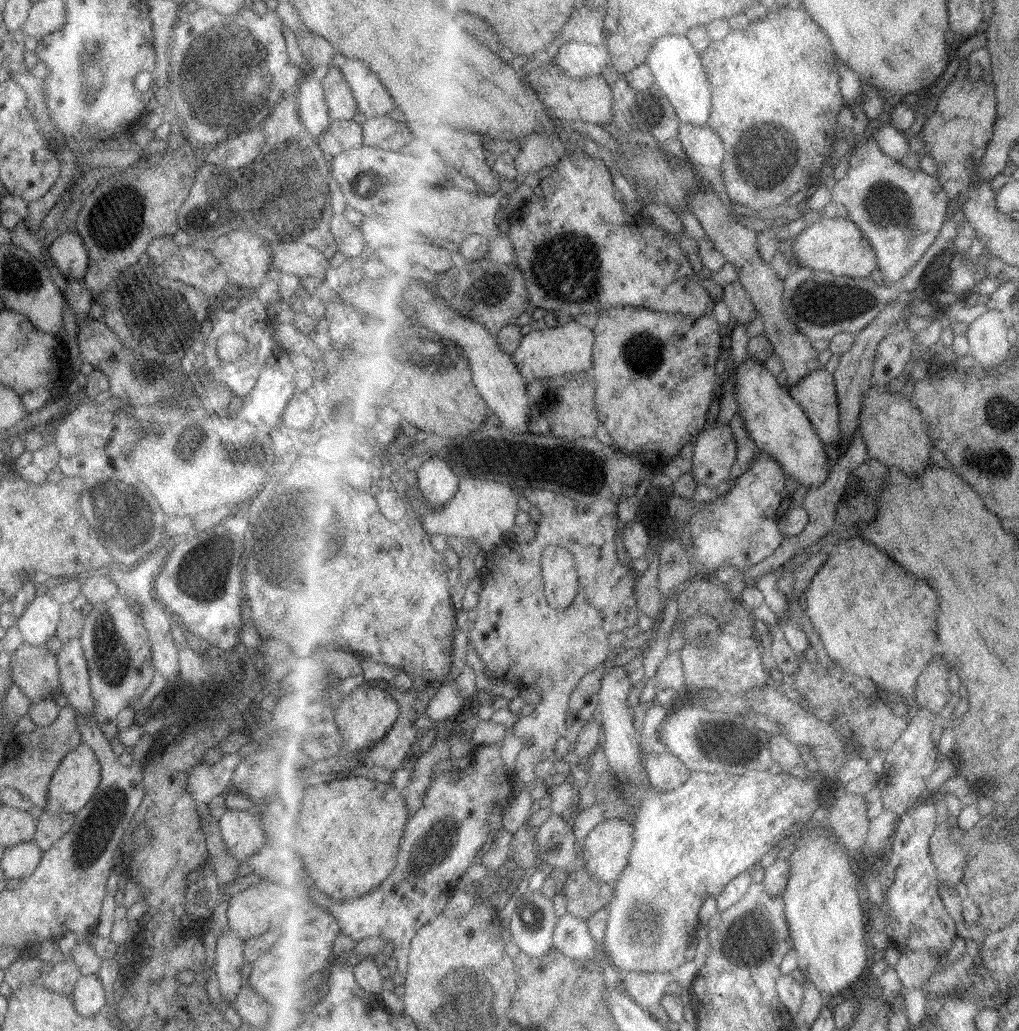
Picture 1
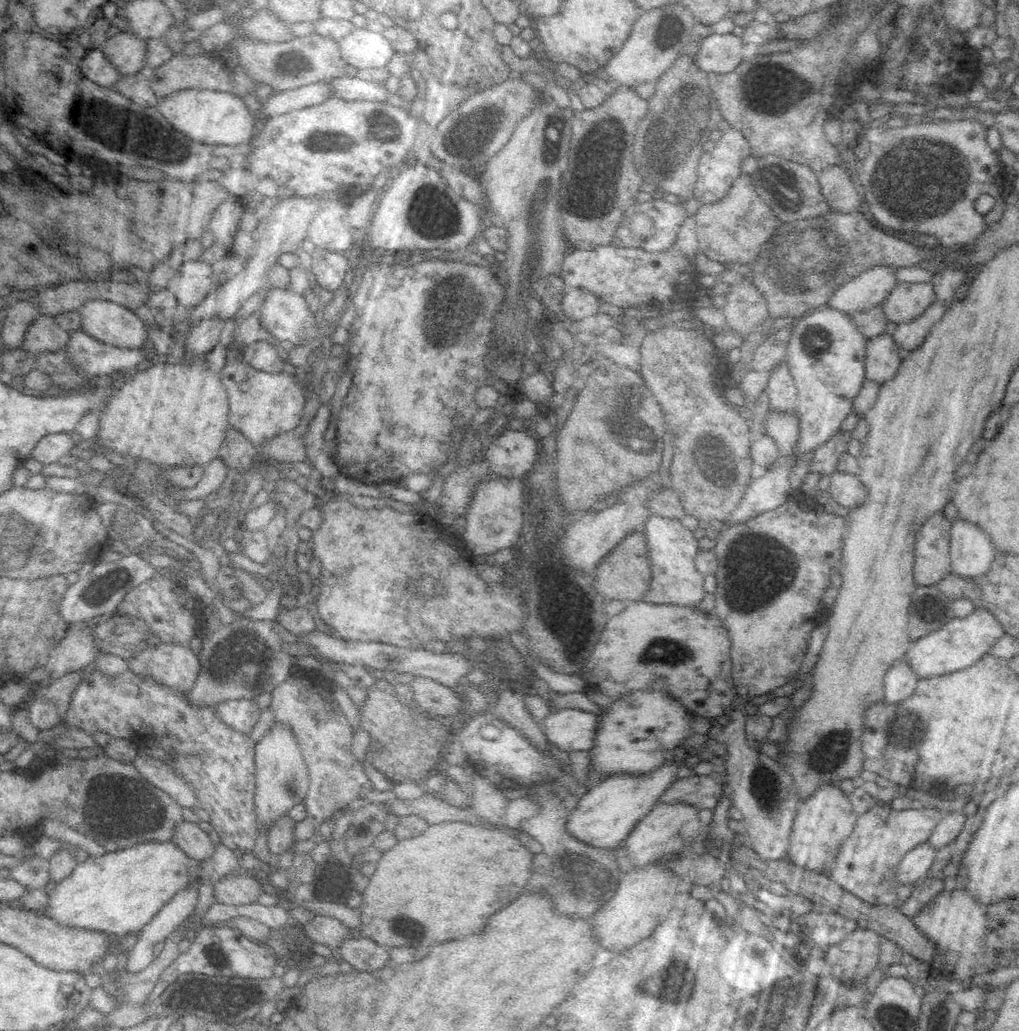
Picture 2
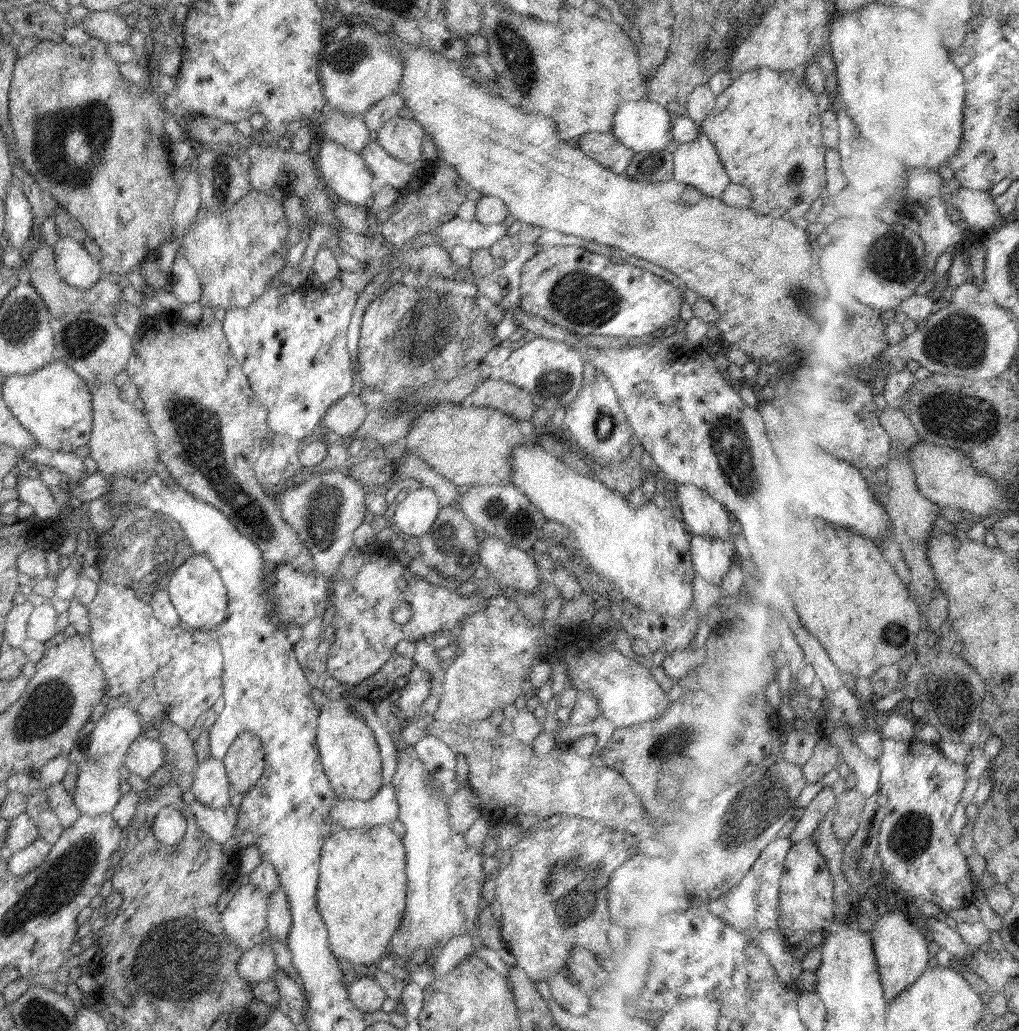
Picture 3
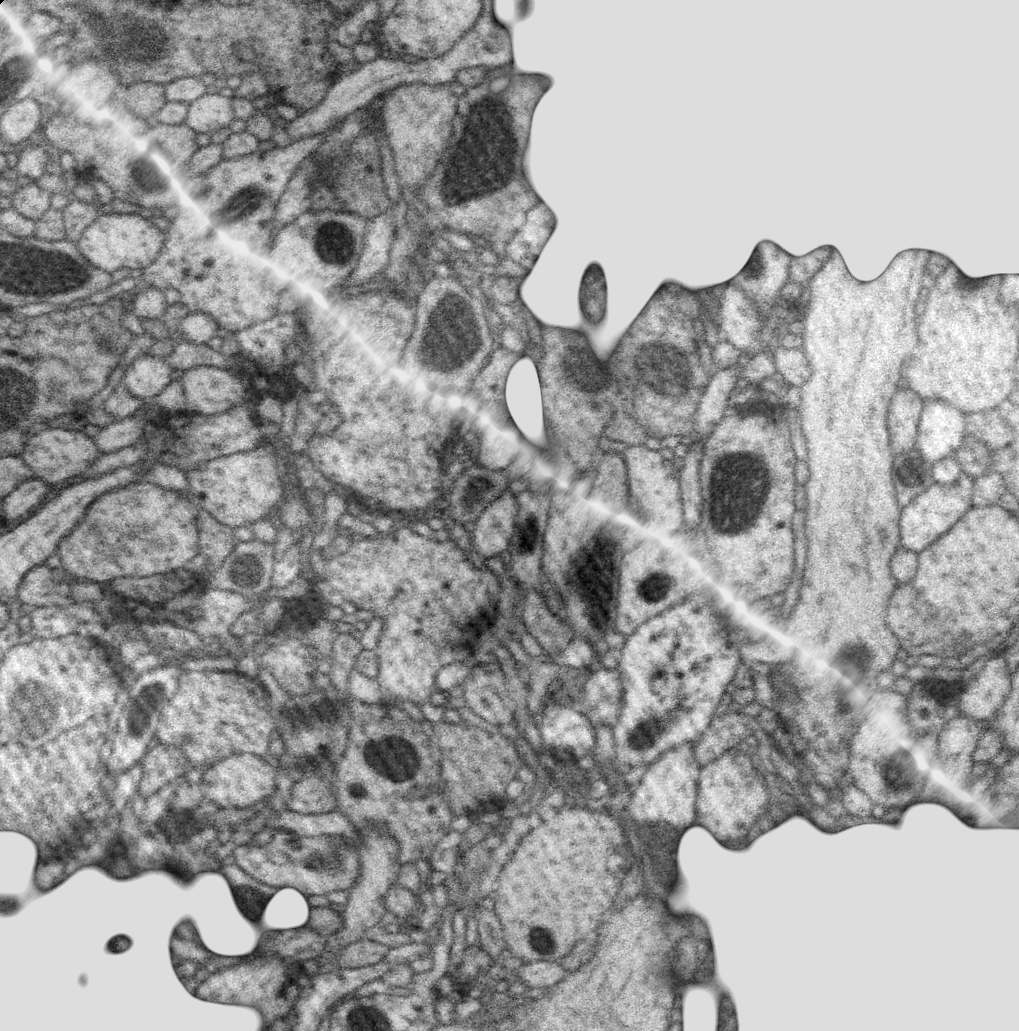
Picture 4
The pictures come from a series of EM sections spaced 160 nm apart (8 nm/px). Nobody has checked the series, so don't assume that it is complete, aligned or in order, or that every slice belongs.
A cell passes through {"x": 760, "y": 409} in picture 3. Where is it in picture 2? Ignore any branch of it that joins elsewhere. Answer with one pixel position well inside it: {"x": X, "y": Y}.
{"x": 705, "y": 790}

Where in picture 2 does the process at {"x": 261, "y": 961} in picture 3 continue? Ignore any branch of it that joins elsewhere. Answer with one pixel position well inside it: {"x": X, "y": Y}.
{"x": 44, "y": 333}

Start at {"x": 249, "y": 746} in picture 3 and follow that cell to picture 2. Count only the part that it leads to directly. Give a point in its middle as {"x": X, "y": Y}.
{"x": 284, "y": 313}

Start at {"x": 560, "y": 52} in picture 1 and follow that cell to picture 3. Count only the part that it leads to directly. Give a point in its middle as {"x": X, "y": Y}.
{"x": 643, "y": 127}

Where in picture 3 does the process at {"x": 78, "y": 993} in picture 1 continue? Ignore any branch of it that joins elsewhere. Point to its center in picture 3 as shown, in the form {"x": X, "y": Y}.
{"x": 92, "y": 1029}

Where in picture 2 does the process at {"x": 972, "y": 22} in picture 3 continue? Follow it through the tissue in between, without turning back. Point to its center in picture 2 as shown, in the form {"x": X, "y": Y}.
{"x": 972, "y": 938}

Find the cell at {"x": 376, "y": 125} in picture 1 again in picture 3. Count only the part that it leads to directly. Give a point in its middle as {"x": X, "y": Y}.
{"x": 402, "y": 138}

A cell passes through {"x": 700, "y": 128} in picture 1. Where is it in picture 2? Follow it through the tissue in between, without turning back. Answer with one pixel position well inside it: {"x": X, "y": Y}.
{"x": 899, "y": 681}

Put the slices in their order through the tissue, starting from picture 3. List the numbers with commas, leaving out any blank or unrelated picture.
3, 4, 2, 1

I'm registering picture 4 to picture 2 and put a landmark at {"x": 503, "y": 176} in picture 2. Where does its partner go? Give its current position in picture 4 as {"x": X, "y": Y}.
{"x": 394, "y": 186}

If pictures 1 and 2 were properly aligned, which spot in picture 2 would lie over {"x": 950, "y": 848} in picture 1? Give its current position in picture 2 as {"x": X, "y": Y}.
{"x": 225, "y": 996}

